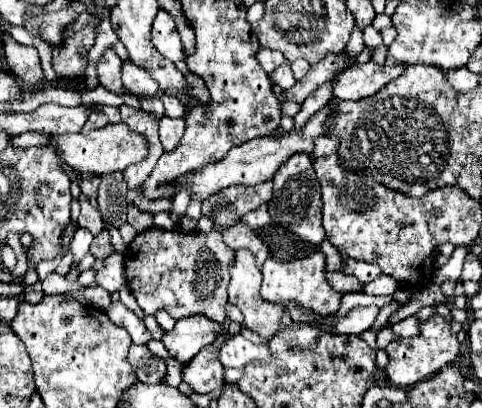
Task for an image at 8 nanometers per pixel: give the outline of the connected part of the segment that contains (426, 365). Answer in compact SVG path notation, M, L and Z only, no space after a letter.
M434 314L430 316L426 322L422 322L422 332L416 338L410 340L400 340L400 342L390 342L386 346L386 354L388 354L388 366L386 370L386 378L394 384L394 386L414 386L416 382L436 374L440 368L452 364L458 356L460 344L456 340L456 334L450 330L450 326L444 322L442 316Z

